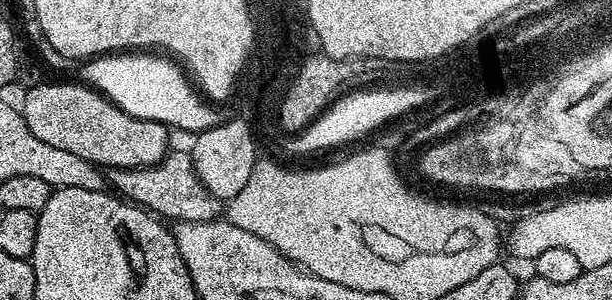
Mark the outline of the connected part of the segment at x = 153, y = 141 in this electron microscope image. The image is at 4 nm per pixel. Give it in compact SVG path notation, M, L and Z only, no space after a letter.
M59 81L56 85L44 83L27 90L23 118L29 131L33 131L41 143L49 143L49 147L61 147L61 151L81 155L81 159L110 169L144 169L167 156L168 126L135 118L98 89L86 83L78 84Z

